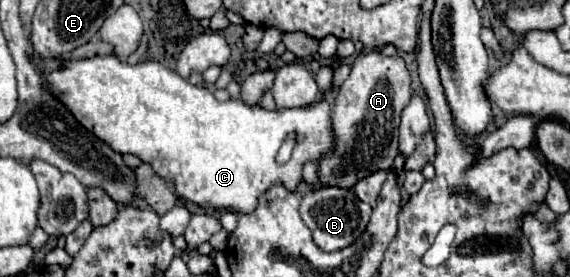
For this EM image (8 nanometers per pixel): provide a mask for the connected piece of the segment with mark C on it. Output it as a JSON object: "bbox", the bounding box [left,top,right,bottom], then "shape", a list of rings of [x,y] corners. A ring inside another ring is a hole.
{"bbox":[42,56,334,214],"shape":[[[94,56],[90,60],[74,60],[74,64],[66,64],[66,68],[58,68],[58,64],[62,64],[60,60],[42,60],[42,66],[44,68],[50,68],[50,74],[44,74],[46,76],[46,86],[50,88],[50,92],[54,92],[54,96],[58,96],[68,108],[70,112],[74,112],[74,118],[88,130],[92,132],[94,136],[98,136],[102,142],[106,142],[114,152],[120,152],[120,154],[134,154],[138,156],[142,162],[150,164],[152,170],[174,184],[174,194],[186,202],[192,202],[208,212],[220,212],[220,210],[232,210],[232,212],[238,212],[238,214],[250,214],[256,210],[258,206],[258,198],[268,192],[272,186],[276,184],[282,184],[288,192],[296,192],[302,184],[304,184],[304,178],[302,178],[302,166],[308,162],[308,164],[318,164],[322,158],[326,158],[328,154],[334,152],[334,132],[332,132],[332,106],[326,102],[326,100],[316,100],[308,106],[302,106],[302,108],[282,108],[282,110],[266,110],[262,108],[260,104],[254,104],[254,106],[248,106],[246,102],[242,100],[216,100],[214,94],[204,86],[204,84],[190,84],[186,78],[178,76],[174,70],[162,66],[160,62],[142,62],[142,64],[136,64],[136,66],[130,66],[126,62],[120,62],[116,56]],[[288,134],[294,134],[296,136],[296,146],[292,150],[292,156],[286,164],[278,164],[276,162],[276,154],[282,146],[282,142],[288,138]]]}

